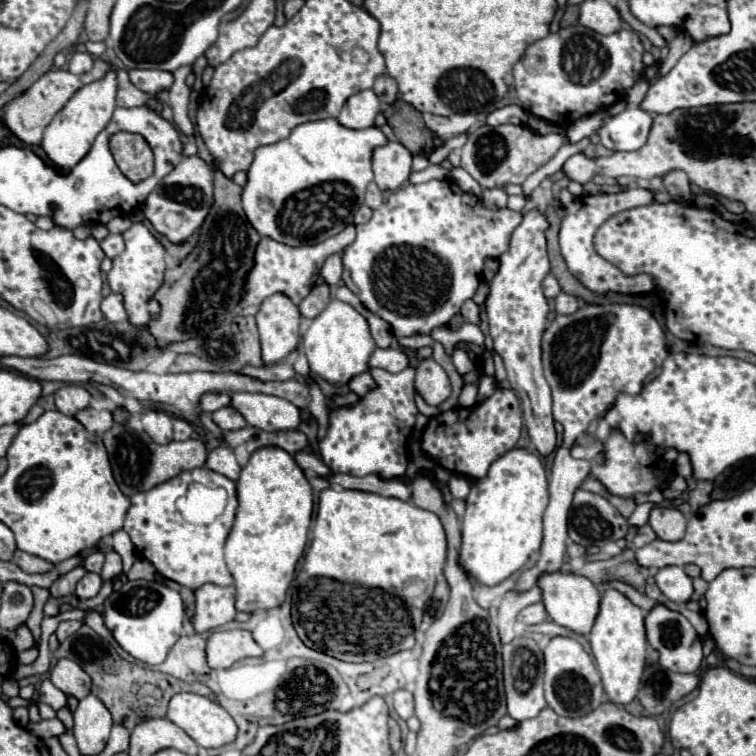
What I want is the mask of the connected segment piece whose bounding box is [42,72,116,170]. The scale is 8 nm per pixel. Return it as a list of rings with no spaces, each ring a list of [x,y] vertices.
[[[108,72],[102,80],[94,84],[86,84],[82,90],[78,90],[66,108],[54,118],[50,128],[44,132],[42,148],[50,160],[50,164],[58,170],[70,170],[76,166],[92,148],[94,138],[108,126],[112,112],[116,108],[116,80],[114,72]]]

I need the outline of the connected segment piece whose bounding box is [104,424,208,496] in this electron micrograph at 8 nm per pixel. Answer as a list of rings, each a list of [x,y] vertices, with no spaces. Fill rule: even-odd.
[[[114,424],[104,434],[104,446],[110,456],[114,478],[124,496],[132,496],[136,492],[150,490],[162,482],[174,478],[176,474],[180,474],[184,470],[200,468],[200,466],[204,466],[206,456],[208,456],[206,446],[200,440],[184,440],[184,442],[172,440],[170,444],[160,446],[160,444],[152,442],[152,438],[146,432],[136,432],[122,424]]]

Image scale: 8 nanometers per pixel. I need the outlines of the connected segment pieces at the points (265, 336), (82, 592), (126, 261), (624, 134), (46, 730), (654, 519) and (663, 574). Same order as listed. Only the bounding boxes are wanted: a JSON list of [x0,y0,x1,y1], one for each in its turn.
[[256,294,300,366],[76,574,102,600],[108,222,166,326],[600,108,652,150],[28,718,64,738],[648,506,686,542],[656,566,694,602]]

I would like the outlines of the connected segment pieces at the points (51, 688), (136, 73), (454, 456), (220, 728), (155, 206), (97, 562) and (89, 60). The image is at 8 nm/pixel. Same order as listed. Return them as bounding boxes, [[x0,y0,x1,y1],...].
[[38,680,76,710],[130,70,174,94],[422,388,522,478],[168,692,238,748],[144,156,214,244],[84,552,104,572],[68,52,94,74]]

